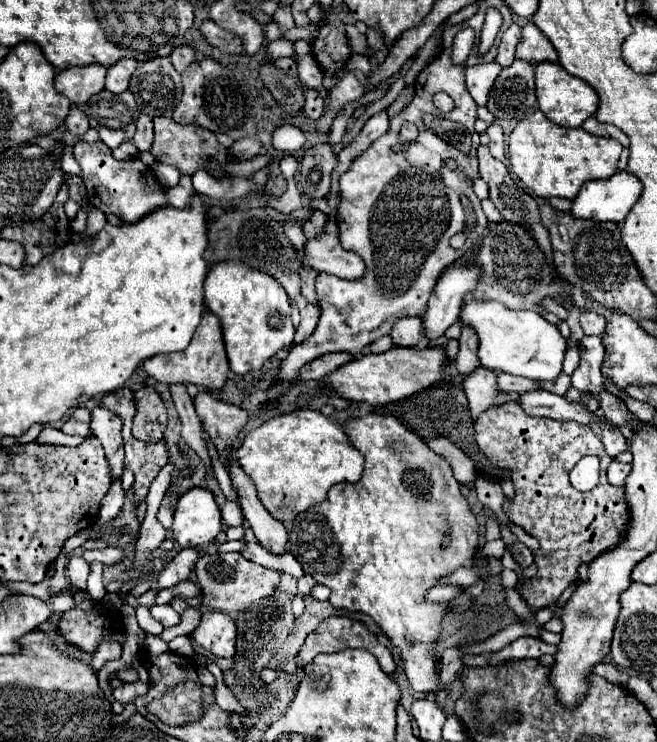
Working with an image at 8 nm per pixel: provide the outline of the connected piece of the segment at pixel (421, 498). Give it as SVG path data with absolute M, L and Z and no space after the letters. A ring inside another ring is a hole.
M367 413L365 417L349 419L343 429L351 445L355 445L355 449L359 449L365 457L363 475L357 483L337 483L329 489L329 495L323 503L309 507L303 511L303 515L295 517L289 533L289 551L295 555L307 575L331 589L329 601L333 607L363 611L381 625L389 641L405 659L405 673L415 691L435 693L439 691L439 679L435 671L433 649L439 637L441 619L455 603L461 609L469 609L469 597L457 597L449 603L449 607L425 603L423 597L439 577L449 575L461 565L473 565L473 555L477 549L475 515L471 513L447 459L431 451L427 443L397 417ZM447 533L451 533L453 539L445 549L441 549L443 537Z

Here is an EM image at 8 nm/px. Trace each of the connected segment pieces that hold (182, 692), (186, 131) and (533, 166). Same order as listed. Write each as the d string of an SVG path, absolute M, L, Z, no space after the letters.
M193 681L179 683L173 691L165 693L161 699L149 703L149 711L169 725L183 725L187 721L197 721L203 711L201 689Z
M155 117L153 119L155 125L155 141L151 147L151 155L159 161L159 163L169 163L169 165L177 165L181 169L181 173L193 175L197 169L205 167L205 159L213 157L219 163L225 163L225 147L215 139L215 135L203 127L195 127L195 125L181 125L175 123L171 117Z
M541 111L521 119L509 135L511 169L539 197L575 199L585 181L607 179L617 171L621 149L623 147L615 143L615 139L595 137L581 127L561 127L549 121Z

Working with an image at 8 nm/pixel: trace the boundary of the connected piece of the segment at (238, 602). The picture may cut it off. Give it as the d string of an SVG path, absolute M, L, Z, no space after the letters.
M211 553L197 561L197 583L203 593L202 604L222 612L245 610L265 597L273 597L279 585L279 571L261 567L241 553Z

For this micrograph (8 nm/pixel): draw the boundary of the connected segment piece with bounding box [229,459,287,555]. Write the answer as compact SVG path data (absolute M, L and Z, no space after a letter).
M235 459L229 463L229 475L231 475L233 487L237 491L243 515L245 515L249 527L253 529L257 541L261 543L261 547L273 555L287 553L287 529L283 527L281 521L277 521L273 515L269 515L269 511L261 505L251 479L247 475L243 475L243 471Z

